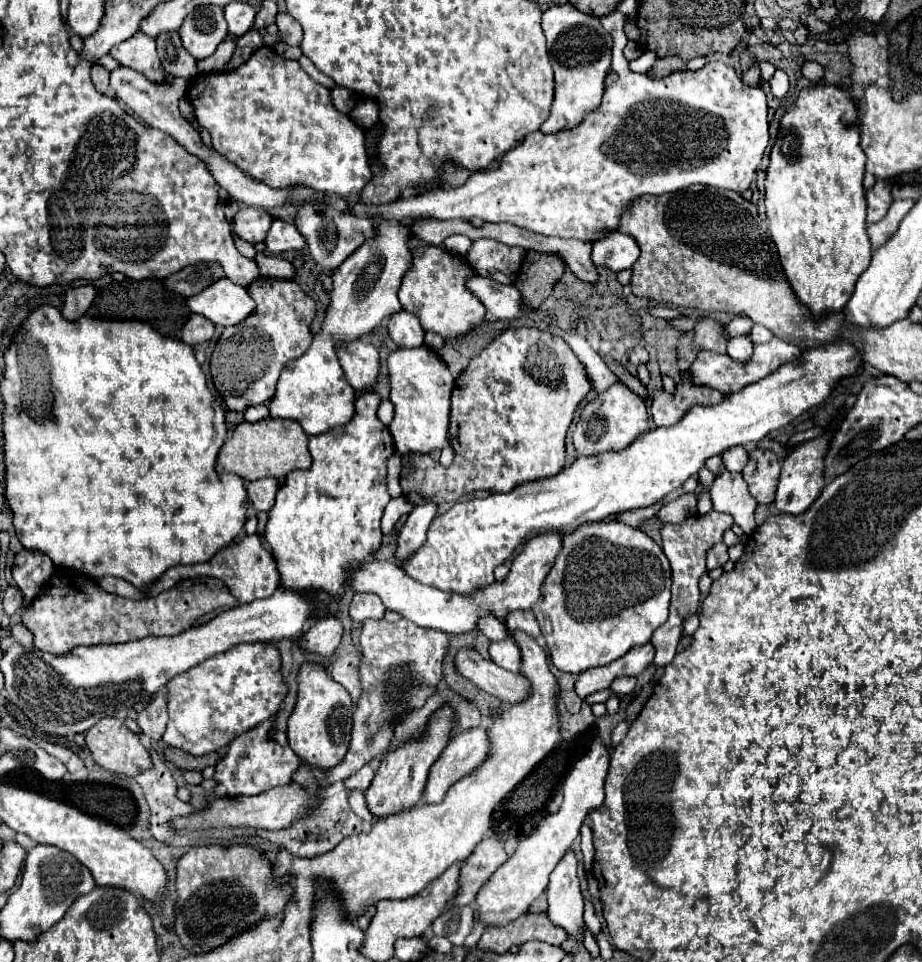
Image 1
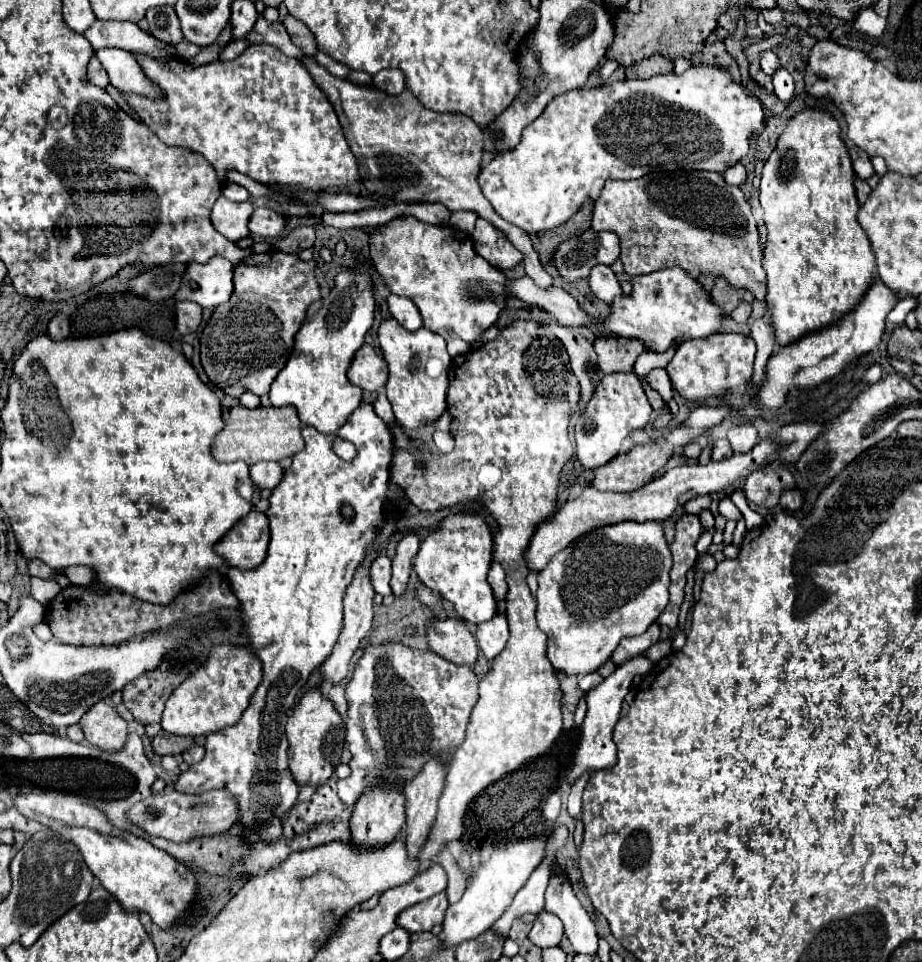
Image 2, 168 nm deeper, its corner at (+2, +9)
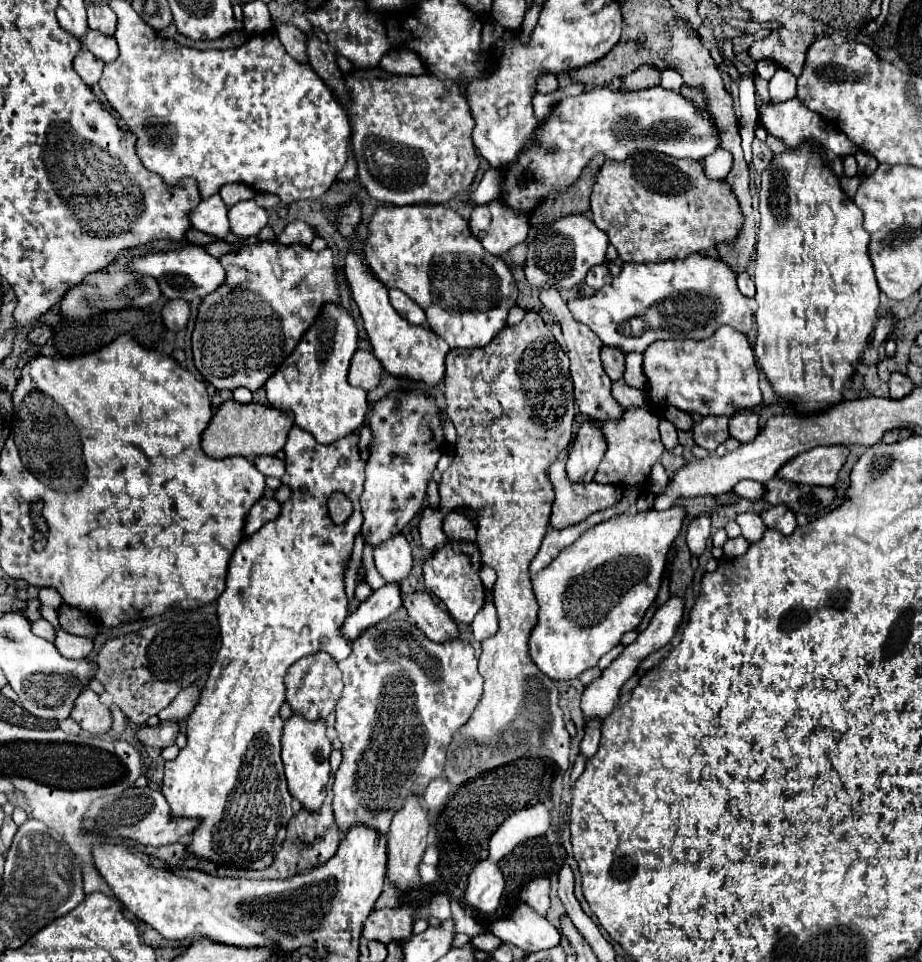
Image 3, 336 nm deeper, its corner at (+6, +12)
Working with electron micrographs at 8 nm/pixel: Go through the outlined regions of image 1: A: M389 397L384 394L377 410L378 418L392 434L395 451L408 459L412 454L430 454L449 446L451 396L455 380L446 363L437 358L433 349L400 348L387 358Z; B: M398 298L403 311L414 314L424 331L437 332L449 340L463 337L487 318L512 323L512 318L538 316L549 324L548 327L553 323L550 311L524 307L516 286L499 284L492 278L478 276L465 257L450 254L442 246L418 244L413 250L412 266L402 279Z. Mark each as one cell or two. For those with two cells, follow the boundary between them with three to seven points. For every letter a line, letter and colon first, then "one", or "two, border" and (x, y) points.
A: two, border (389, 397), (394, 410), (387, 427)
B: two, border (474, 273), (464, 284), (482, 304), (486, 312), (486, 318)

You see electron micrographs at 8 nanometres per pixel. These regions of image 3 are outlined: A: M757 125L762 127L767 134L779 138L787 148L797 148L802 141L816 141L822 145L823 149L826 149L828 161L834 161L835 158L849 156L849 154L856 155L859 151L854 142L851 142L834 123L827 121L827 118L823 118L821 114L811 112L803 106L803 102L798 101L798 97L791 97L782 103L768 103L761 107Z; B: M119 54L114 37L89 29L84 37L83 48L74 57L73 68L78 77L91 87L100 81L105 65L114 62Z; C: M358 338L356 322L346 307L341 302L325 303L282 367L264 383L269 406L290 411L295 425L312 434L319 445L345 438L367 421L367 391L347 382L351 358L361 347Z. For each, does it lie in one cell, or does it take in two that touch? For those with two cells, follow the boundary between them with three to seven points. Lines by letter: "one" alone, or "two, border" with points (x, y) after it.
A: one
B: two, border (83, 46), (95, 57), (105, 64)
C: one

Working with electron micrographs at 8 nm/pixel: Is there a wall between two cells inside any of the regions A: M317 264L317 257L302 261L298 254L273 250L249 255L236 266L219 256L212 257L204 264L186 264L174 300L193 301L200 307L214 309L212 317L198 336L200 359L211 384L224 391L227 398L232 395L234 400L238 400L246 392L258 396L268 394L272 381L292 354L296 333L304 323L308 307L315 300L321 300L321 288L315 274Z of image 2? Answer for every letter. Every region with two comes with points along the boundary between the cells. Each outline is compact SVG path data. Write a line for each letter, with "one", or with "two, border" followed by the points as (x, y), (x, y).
A: two, border (235, 266), (232, 270), (232, 294), (224, 303), (213, 308)

